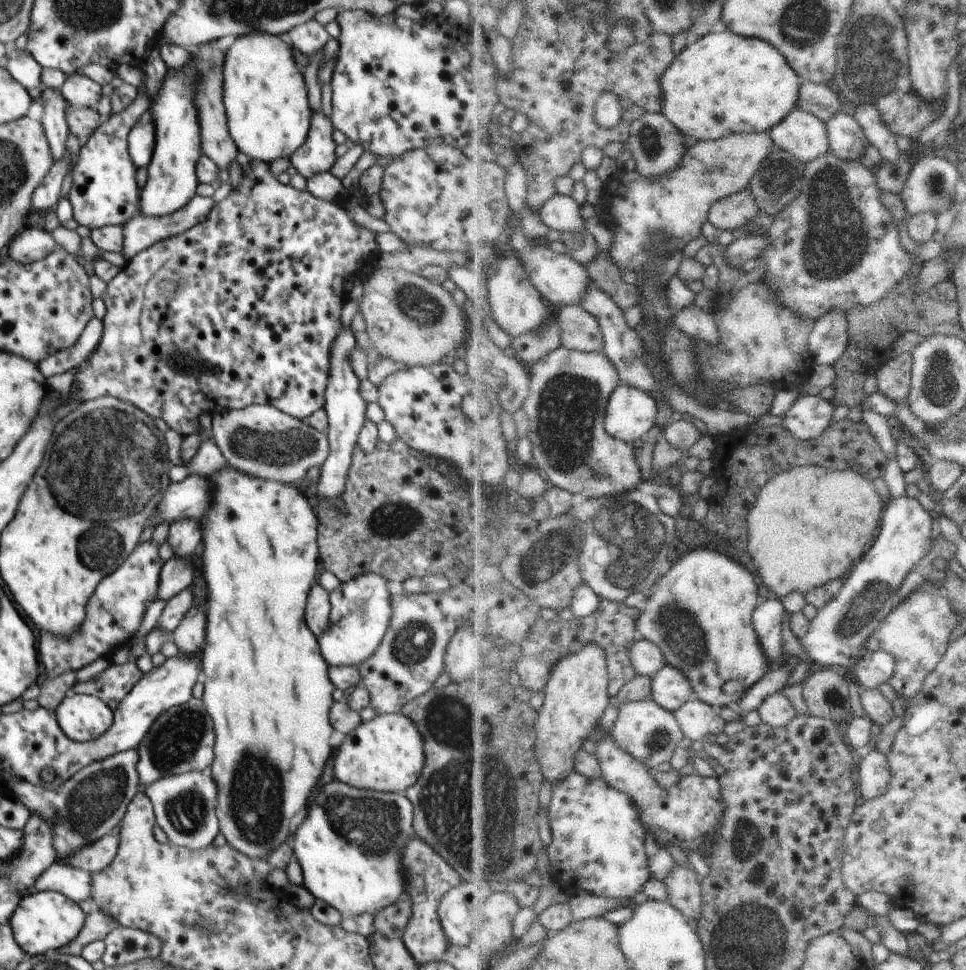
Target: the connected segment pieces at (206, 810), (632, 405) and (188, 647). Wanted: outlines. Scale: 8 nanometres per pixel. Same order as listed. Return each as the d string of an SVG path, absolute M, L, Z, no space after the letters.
M210 768L160 778L146 785L145 793L152 802L156 822L170 843L192 850L202 850L212 845L219 833L219 820L215 814L217 786Z
M621 384L609 403L608 432L622 441L638 442L656 426L659 412L660 403L648 392Z
M190 608L186 616L173 630L172 639L178 646L179 654L182 656L196 656L204 648L206 640L206 611L200 608Z

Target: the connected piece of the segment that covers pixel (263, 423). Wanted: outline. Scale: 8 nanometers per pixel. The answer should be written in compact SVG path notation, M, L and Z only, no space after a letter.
M252 404L246 408L230 409L220 414L213 413L212 434L216 446L232 466L236 466L242 472L248 472L252 476L260 476L264 480L270 478L270 480L293 486L300 485L310 468L321 467L330 450L326 433L316 430L306 420L298 420L288 416L271 404Z

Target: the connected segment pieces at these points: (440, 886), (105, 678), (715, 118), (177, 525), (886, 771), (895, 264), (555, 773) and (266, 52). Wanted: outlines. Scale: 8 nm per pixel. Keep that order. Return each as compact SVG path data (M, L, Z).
M333 778L332 782L318 786L316 796L314 796L314 792L312 792L308 800L310 800L310 806L308 806L308 810L305 809L304 814L300 817L298 823L295 824L289 843L292 847L294 856L296 856L296 860L298 860L298 864L300 864L302 868L303 886L308 889L316 899L322 900L322 902L326 902L328 906L332 906L334 910L338 910L342 918L358 916L363 913L368 913L375 917L380 910L384 910L384 908L391 904L396 904L398 900L403 898L404 876L406 876L408 894L420 894L420 892L424 892L426 896L434 895L434 900L438 900L438 904L441 903L441 898L448 890L457 887L461 883L461 876L458 872L456 872L456 870L454 870L454 868L452 868L452 866L450 866L435 849L430 848L430 846L428 846L426 842L422 842L420 838L416 838L416 832L413 828L414 806L412 801L405 794L359 789L348 786L348 784L344 784L343 782L338 782L338 779Z
M134 658L121 665L111 662L100 672L98 678L86 682L76 681L70 690L71 694L78 693L100 697L105 703L110 702L110 700L120 702L142 680L142 676L144 674L138 668Z
M721 27L699 41L691 41L666 72L664 113L683 133L699 141L718 140L734 133L761 133L778 126L796 110L804 81L776 45Z
M180 518L170 525L166 539L174 548L174 556L194 558L200 552L198 548L200 548L202 532L198 522L194 522L192 518Z
M876 748L873 751L865 750L863 757L859 769L861 771L860 788L864 798L869 801L888 794L888 789L894 780L889 756Z
M832 150L828 151L828 154L813 160L811 163L807 163L802 194L782 214L778 214L774 218L774 226L772 226L772 230L769 232L772 244L770 244L770 248L766 250L766 254L763 256L763 258L768 260L768 272L766 272L766 276L764 276L762 281L768 282L768 286L780 294L784 306L788 306L788 309L792 309L796 314L800 314L800 316L807 317L808 319L819 321L822 316L828 314L834 308L840 308L840 310L846 310L849 313L856 306L870 306L878 302L878 300L882 300L884 296L888 296L888 292L892 292L908 276L908 272L914 266L913 255L902 244L898 222L896 222L892 211L884 204L883 191L879 187L877 174L860 162L842 160Z
M589 644L582 652L566 656L552 672L537 724L537 753L545 780L553 788L577 771L578 755L584 750L584 740L590 740L590 734L598 730L610 704L612 670L609 664L610 653L600 644Z
M254 32L252 36L238 36L225 54L223 64L223 100L228 128L234 144L248 159L271 163L290 157L304 142L310 130L312 109L308 105L308 88L304 74L297 66L294 48L278 35Z

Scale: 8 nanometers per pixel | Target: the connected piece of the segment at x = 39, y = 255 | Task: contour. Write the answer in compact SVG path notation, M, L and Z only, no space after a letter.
M27 225L10 241L4 254L20 264L30 264L42 260L55 248L51 233L37 225Z

